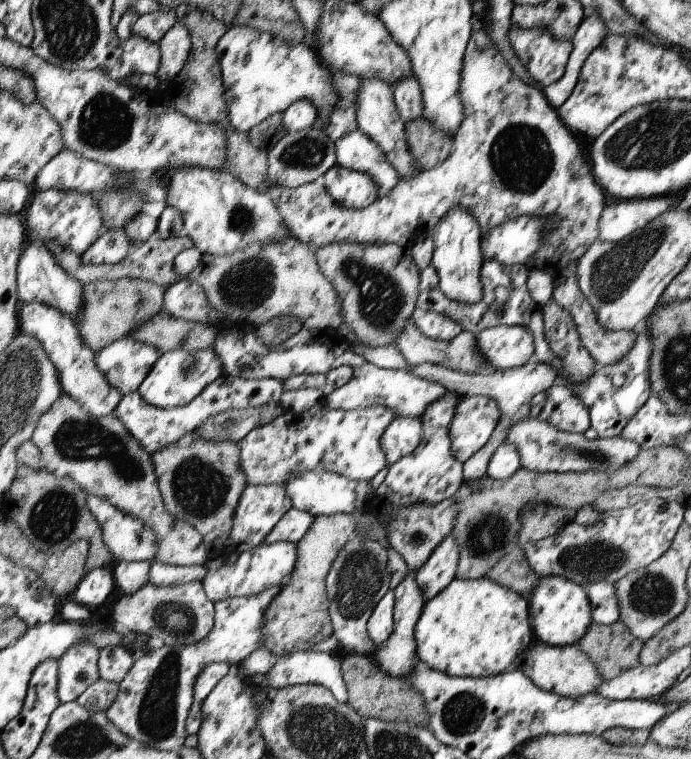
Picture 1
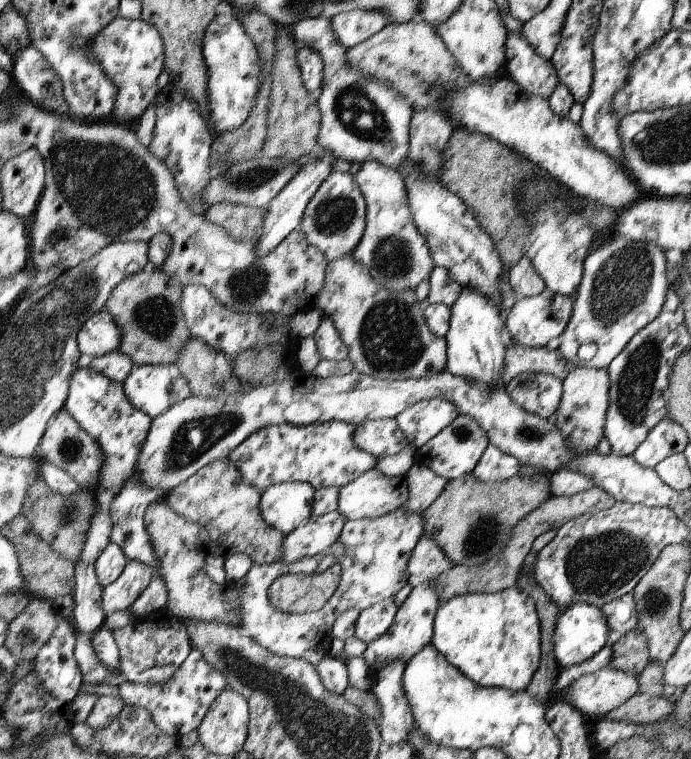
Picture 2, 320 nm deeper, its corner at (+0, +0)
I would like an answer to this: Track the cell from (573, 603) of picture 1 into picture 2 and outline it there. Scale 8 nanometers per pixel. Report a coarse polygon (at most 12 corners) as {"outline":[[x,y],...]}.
{"outline":[[574,603],[552,637],[557,664],[588,661],[613,637],[601,609]]}

